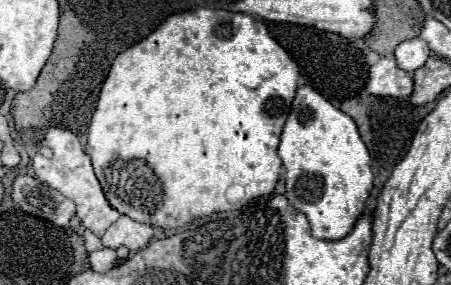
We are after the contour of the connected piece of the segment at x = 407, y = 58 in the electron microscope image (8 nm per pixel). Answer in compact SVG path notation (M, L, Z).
M412 38L412 40L404 40L404 42L396 48L394 56L396 56L396 62L398 62L398 66L400 66L402 70L414 72L414 70L418 70L420 66L424 66L424 62L428 60L430 48L428 48L428 44L426 44L422 38Z

